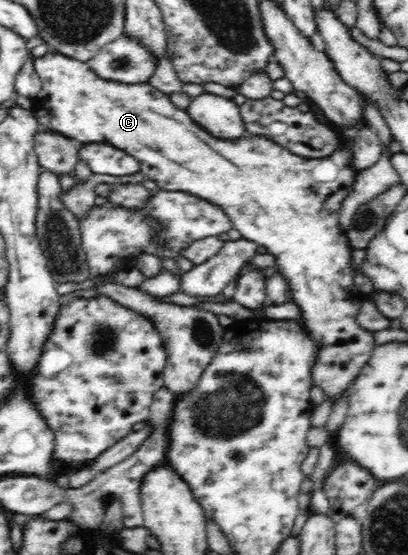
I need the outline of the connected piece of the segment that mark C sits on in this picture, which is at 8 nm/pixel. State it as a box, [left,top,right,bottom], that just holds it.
[32,50,376,401]

